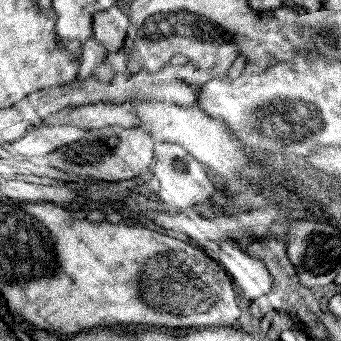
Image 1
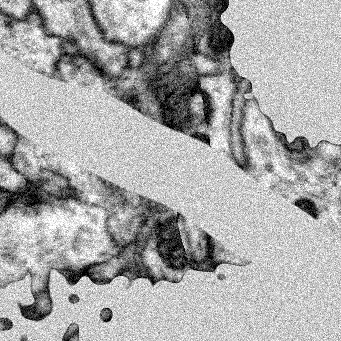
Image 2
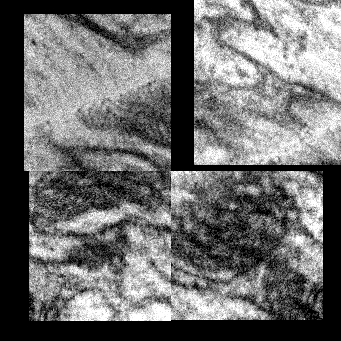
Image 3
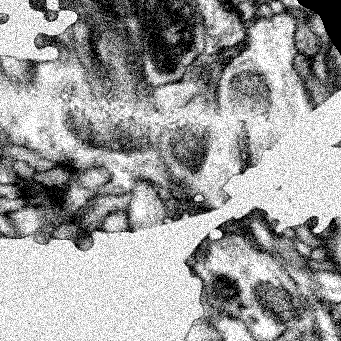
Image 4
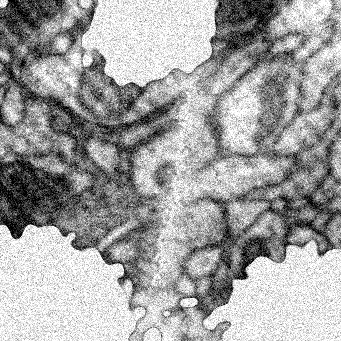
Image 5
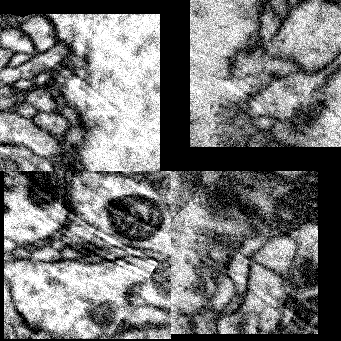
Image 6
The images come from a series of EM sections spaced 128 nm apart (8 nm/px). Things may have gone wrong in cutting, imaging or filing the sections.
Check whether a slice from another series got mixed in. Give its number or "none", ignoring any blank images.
3

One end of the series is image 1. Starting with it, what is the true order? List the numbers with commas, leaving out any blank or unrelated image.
1, 5, 4, 2, 6

